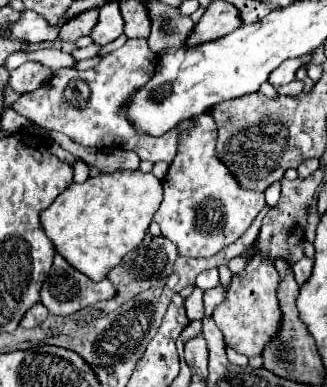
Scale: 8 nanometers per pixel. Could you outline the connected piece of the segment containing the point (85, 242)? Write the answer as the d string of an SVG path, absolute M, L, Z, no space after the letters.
M116 170L112 174L90 176L84 184L70 184L58 198L40 214L40 222L48 238L54 242L56 252L62 254L76 270L92 280L104 280L108 272L132 252L146 236L154 212L162 202L162 182L154 174L144 174L140 170Z

